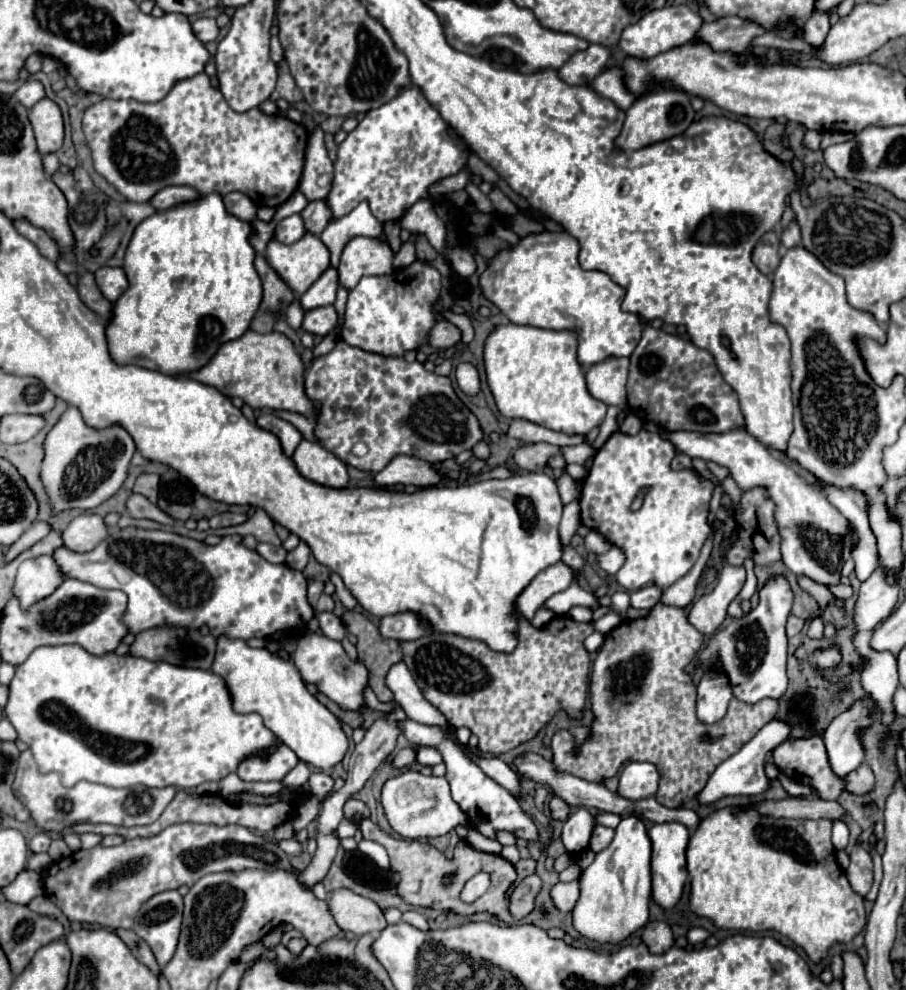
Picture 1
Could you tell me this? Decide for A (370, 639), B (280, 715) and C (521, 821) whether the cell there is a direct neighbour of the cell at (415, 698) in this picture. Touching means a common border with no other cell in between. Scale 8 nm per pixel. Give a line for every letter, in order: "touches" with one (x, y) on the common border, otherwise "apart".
A: touches (385, 676)
B: apart
C: touches (432, 725)

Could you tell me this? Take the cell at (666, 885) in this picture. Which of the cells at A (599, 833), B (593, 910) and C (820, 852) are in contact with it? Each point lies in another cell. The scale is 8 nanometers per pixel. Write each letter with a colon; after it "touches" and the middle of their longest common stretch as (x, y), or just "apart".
A: apart
B: touches (650, 865)
C: touches (685, 857)

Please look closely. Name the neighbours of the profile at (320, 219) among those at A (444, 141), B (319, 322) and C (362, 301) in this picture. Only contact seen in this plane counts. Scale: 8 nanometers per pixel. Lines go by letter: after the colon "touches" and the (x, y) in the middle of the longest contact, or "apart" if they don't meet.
A: touches (328, 209)
B: apart
C: apart

